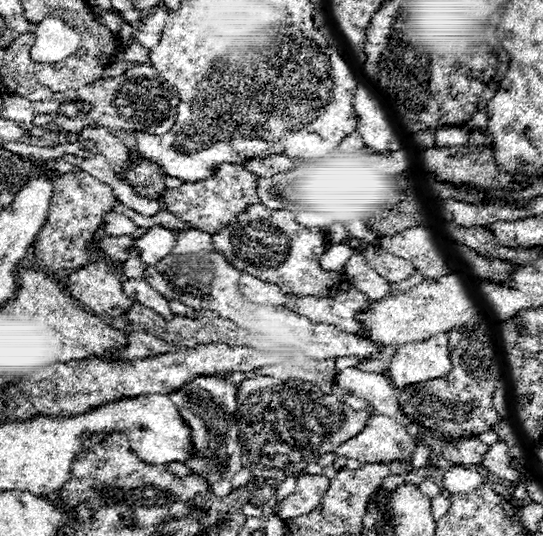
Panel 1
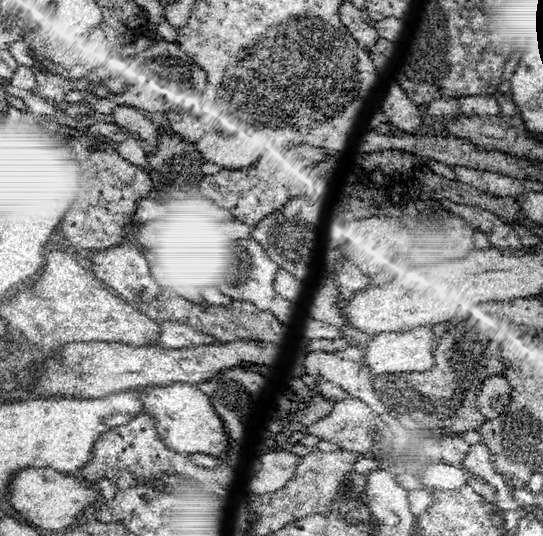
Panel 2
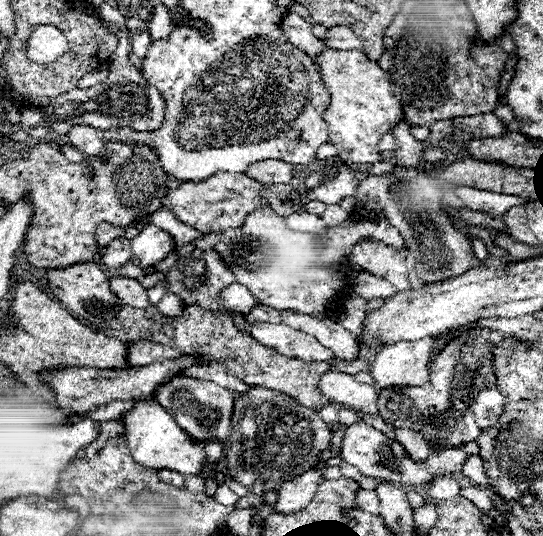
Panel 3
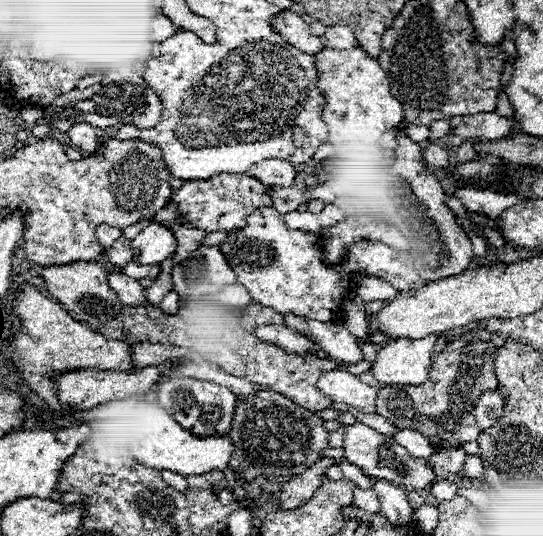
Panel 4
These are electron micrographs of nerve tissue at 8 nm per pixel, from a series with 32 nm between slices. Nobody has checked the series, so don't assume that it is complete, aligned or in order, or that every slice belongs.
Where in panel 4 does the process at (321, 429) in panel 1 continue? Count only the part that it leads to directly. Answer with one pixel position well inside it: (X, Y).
(273, 436)

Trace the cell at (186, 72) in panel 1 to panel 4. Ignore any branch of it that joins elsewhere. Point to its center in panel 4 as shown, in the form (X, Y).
(225, 105)

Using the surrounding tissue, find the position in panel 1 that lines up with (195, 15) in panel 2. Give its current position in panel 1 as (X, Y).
(166, 35)

